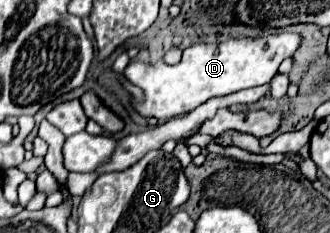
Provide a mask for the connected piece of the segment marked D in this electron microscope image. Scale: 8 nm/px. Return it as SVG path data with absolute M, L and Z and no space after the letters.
M289 31L265 37L231 37L223 43L197 43L183 51L183 59L177 65L167 65L165 61L157 61L153 65L131 61L123 75L145 91L145 101L135 103L143 117L151 115L157 119L171 119L193 111L211 97L269 83L271 77L277 75L281 61L291 57L301 43L301 33Z

